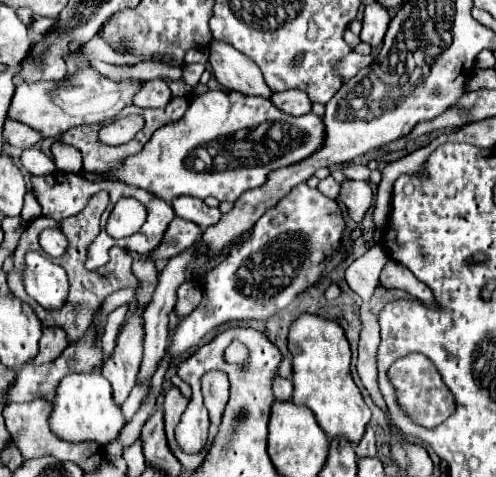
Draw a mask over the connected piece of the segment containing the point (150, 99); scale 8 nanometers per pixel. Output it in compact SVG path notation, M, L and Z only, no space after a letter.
M164 78L144 80L140 92L134 96L134 106L148 106L148 108L162 108L170 102L172 94Z

